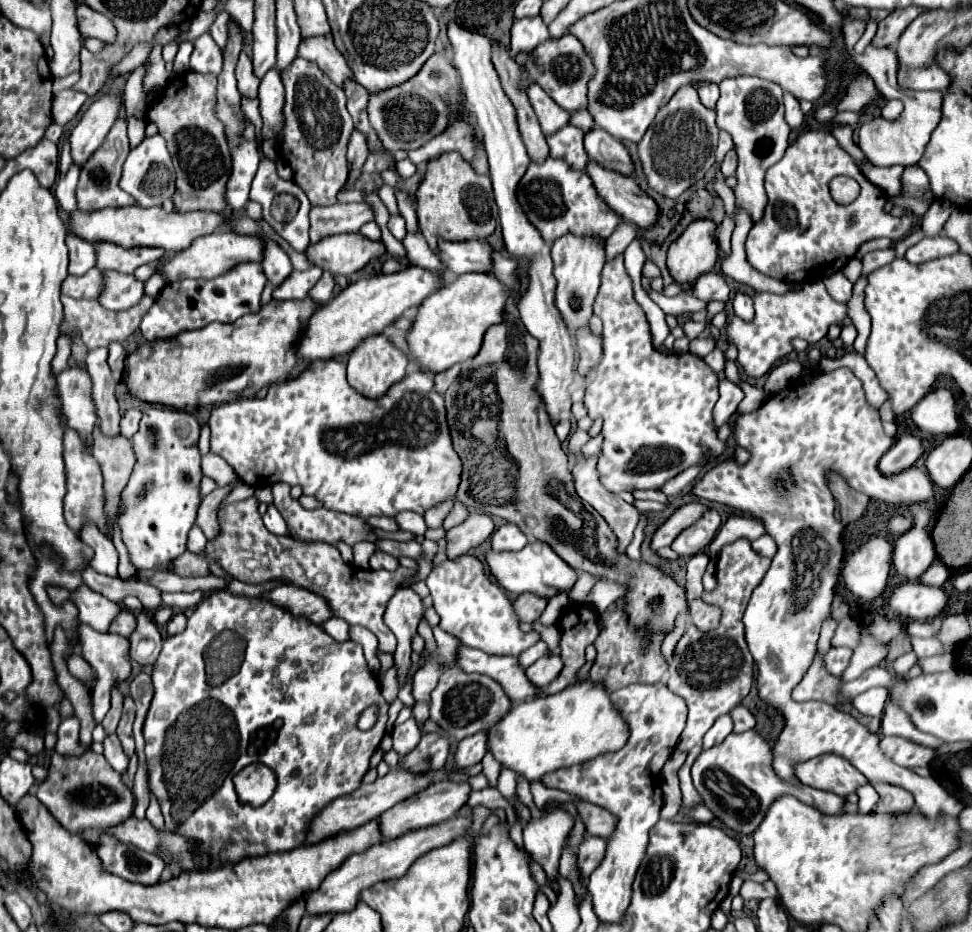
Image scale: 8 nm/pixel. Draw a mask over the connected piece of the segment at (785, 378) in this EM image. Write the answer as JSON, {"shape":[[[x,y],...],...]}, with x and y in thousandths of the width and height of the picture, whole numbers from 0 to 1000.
{"shape":[[[809,386],[802,393],[798,393],[796,397],[790,399],[788,403],[788,412],[786,412],[786,421],[802,421],[811,414],[811,410],[815,408],[815,403],[823,403],[823,399],[827,397],[827,391],[823,386]]]}

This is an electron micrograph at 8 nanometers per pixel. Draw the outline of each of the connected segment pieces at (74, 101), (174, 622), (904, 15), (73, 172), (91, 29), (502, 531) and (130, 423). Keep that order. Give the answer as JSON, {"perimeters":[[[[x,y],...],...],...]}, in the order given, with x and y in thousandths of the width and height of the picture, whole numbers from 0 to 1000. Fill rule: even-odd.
{"perimeters":[[[[74,94],[64,97],[56,103],[56,131],[66,135],[68,131],[72,131],[80,118],[84,116],[84,112],[88,109],[91,103],[76,99]]],[[[183,657],[183,659],[173,667],[173,680],[175,680],[175,682],[185,680],[185,678],[189,678],[189,674],[191,674],[191,661],[189,661],[187,657]]],[[[928,9],[928,11],[920,11],[916,13],[905,26],[903,26],[903,34],[899,39],[899,47],[901,49],[920,49],[920,45],[928,39],[930,30],[934,30],[934,26],[944,17],[949,15],[951,9]]],[[[76,176],[72,178],[70,187],[66,193],[60,193],[58,197],[58,215],[60,219],[68,225],[68,227],[76,227],[80,225],[80,217],[78,217],[78,200],[80,200],[80,189],[82,189],[82,180],[78,180]]],[[[82,4],[80,17],[82,17],[82,34],[84,34],[86,41],[95,39],[95,41],[101,41],[101,43],[105,43],[109,47],[117,47],[119,30],[117,30],[113,19],[105,17],[103,13],[95,11],[88,4]]],[[[519,562],[508,569],[506,573],[506,588],[508,590],[535,590],[543,584],[543,577],[531,567],[531,562]]],[[[132,440],[128,446],[126,446],[126,453],[123,453],[123,464],[128,464],[130,470],[136,470],[142,459],[144,459],[144,451],[146,451],[146,442],[144,440]]]]}

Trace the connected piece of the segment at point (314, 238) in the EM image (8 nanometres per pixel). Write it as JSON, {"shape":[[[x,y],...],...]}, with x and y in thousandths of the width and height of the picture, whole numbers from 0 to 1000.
{"shape":[[[344,219],[344,221],[321,221],[319,234],[319,260],[327,262],[329,258],[354,251],[354,249],[368,249],[377,238],[385,236],[383,225],[370,219]]]}

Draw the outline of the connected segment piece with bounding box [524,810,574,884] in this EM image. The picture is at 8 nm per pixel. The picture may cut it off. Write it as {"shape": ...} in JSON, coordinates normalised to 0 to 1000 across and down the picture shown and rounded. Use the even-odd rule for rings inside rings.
{"shape":[[[570,869],[556,880],[545,880],[539,888],[539,910],[560,931],[568,948],[574,948],[576,910],[588,886],[591,880],[580,869]]]}

